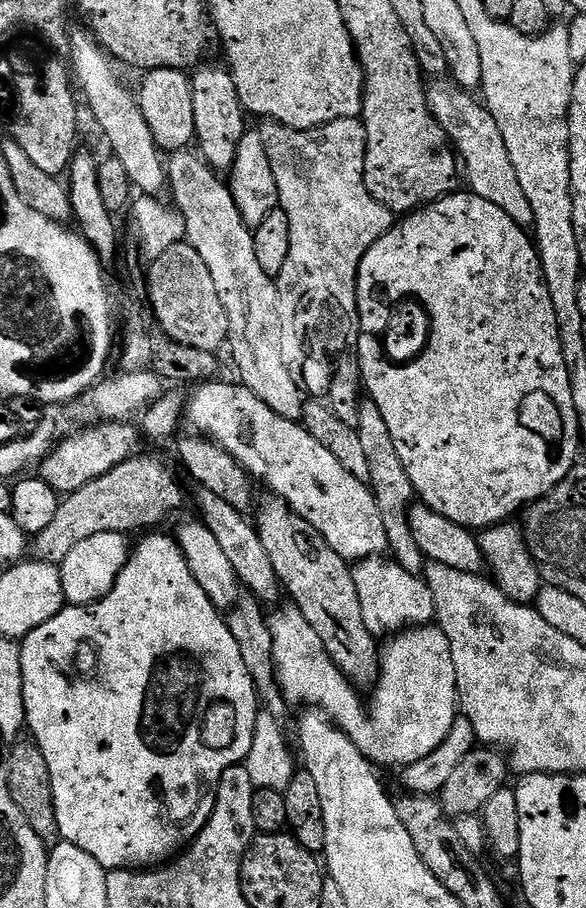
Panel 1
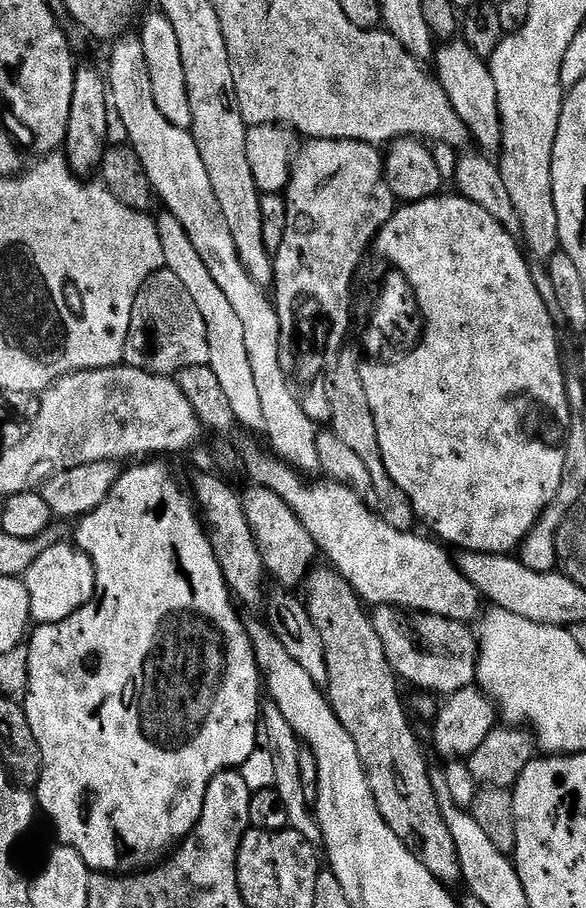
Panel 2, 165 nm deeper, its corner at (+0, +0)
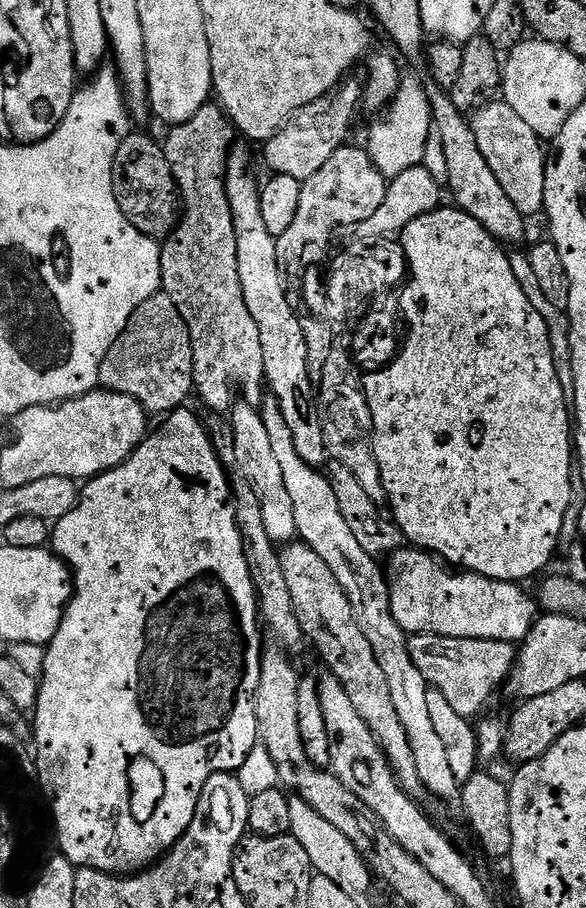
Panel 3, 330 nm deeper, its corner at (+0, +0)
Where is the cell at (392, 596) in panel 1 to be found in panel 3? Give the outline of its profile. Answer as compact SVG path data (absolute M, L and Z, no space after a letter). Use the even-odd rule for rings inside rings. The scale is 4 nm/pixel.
M431 634L413 635L409 639L408 649L414 666L422 670L422 678L426 678L428 685L437 688L458 714L469 718L479 717L479 712L487 706L488 699L499 688L501 691L502 685L516 666L518 651L516 644L497 640L450 638Z

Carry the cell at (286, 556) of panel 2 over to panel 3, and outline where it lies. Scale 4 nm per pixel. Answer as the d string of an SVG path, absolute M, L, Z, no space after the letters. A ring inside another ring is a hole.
M289 542L279 549L279 554L286 587L290 590L290 598L305 637L316 643L316 652L328 667L325 669L338 678L346 694L350 694L350 702L354 702L362 722L370 726L370 734L374 734L384 751L400 788L411 800L427 801L428 791L422 778L418 778L418 765L414 763L410 740L406 738L406 729L398 719L398 710L394 710L390 686L386 686L386 674L382 674L382 666L378 666L378 658L374 658L374 650L370 650L370 642L366 642L366 634L362 634L362 626L358 626L354 618L350 598L346 598L342 586L338 586L338 578L334 578L330 566L326 566L326 562L322 562L322 558L318 558L308 544Z

